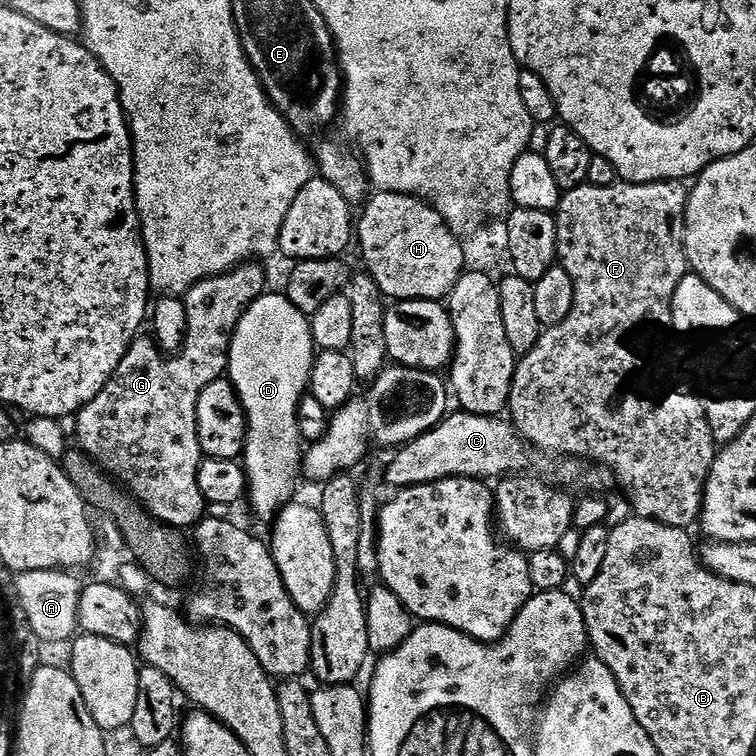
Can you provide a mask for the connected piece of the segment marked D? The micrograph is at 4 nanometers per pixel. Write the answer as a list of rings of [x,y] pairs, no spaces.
[[[265,294],[257,298],[247,310],[242,314],[242,318],[236,324],[236,330],[232,333],[232,345],[228,348],[228,371],[227,379],[232,381],[236,387],[236,396],[240,399],[240,405],[244,408],[244,419],[248,422],[248,432],[244,435],[244,450],[242,453],[242,467],[246,477],[246,496],[252,499],[252,508],[262,519],[271,521],[276,513],[293,499],[296,492],[296,479],[302,476],[302,437],[298,426],[298,410],[300,409],[300,399],[308,392],[308,379],[312,373],[312,361],[314,359],[314,345],[312,342],[312,325],[309,317],[299,312],[290,301],[287,295],[271,296]]]

